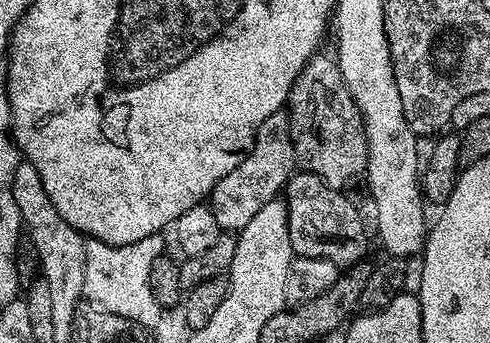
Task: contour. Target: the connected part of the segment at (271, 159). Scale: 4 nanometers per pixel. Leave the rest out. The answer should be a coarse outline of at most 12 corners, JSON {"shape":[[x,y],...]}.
{"shape":[[287,112],[268,116],[214,187],[221,230],[277,200],[297,168]]}

